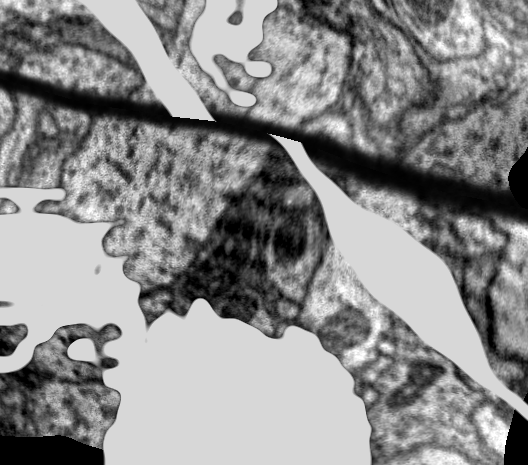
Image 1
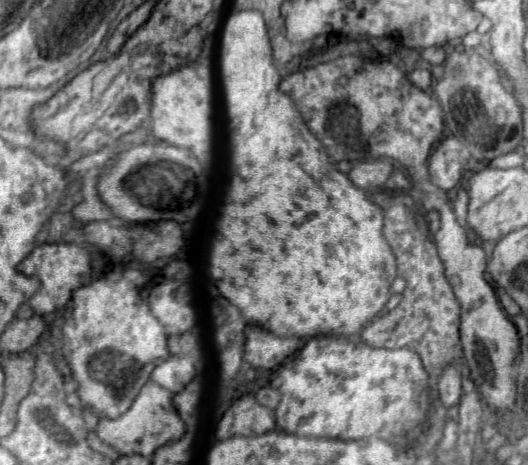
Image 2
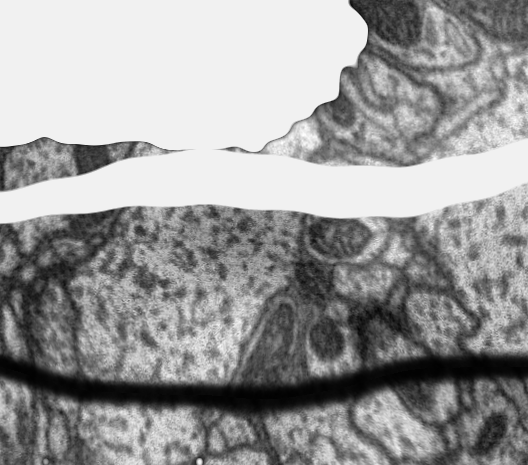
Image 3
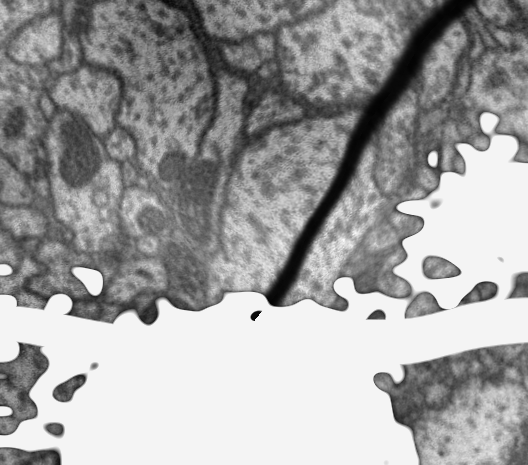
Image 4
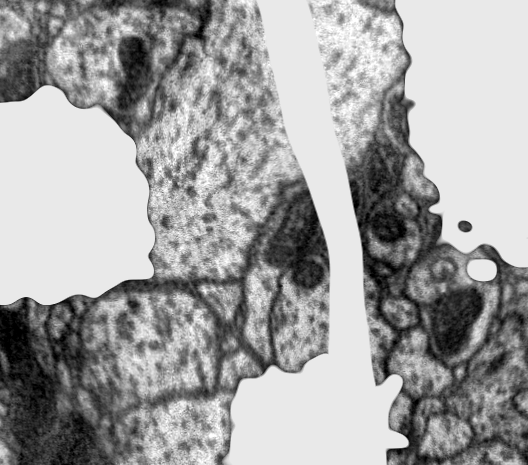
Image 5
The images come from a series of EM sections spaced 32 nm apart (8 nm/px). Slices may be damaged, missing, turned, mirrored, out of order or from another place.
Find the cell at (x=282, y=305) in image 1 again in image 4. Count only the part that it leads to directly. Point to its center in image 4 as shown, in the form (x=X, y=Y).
(x=129, y=175)

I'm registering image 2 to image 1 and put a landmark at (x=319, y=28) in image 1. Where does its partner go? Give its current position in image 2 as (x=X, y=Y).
(x=182, y=70)

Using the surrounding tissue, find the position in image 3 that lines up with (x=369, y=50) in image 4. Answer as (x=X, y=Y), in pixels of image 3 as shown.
(x=120, y=430)

